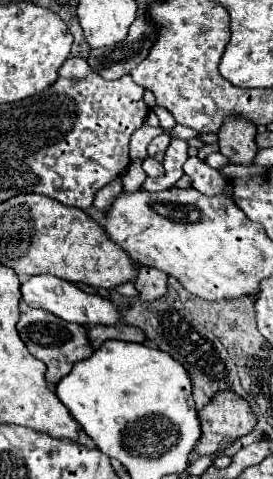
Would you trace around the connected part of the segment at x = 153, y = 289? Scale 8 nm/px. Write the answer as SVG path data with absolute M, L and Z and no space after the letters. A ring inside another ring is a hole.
M139 267L139 275L137 275L137 281L135 281L135 287L137 287L139 297L143 301L159 299L167 291L167 275L163 271L159 271L159 269Z

